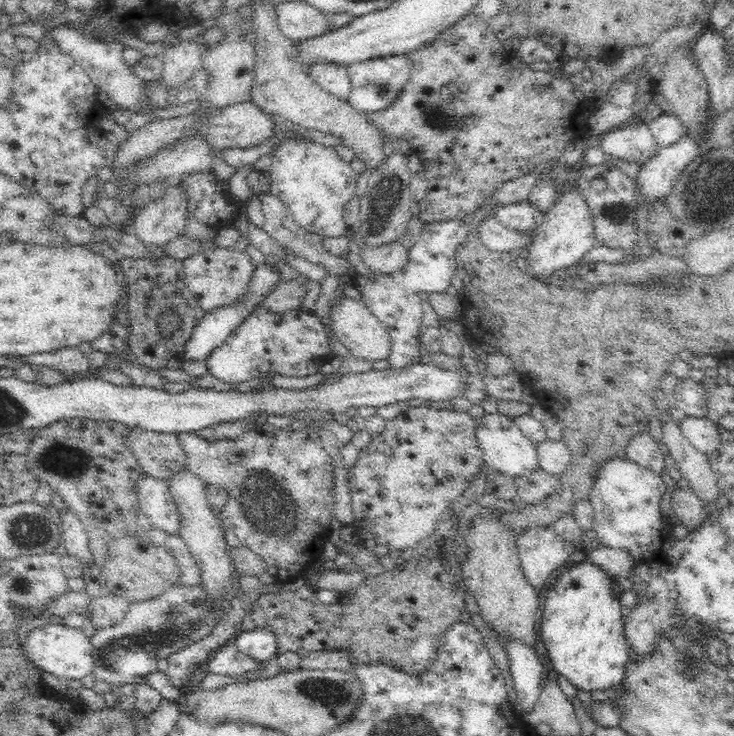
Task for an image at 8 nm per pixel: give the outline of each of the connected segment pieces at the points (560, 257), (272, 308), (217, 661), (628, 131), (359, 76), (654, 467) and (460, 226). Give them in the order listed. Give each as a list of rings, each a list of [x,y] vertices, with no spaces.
[[[570,188],[545,212],[543,221],[536,228],[536,234],[532,236],[526,259],[529,265],[528,273],[542,277],[554,274],[555,270],[566,270],[568,266],[572,266],[572,264],[576,264],[578,260],[584,258],[584,255],[595,246],[594,223],[586,199],[579,190]]]
[[[301,275],[292,281],[281,281],[271,294],[261,303],[261,307],[271,314],[284,314],[298,309],[306,295],[306,277]]]
[[[232,641],[219,648],[206,660],[206,663],[210,672],[232,676],[233,679],[262,666],[262,663],[252,661],[248,656],[238,653],[238,649]]]
[[[637,119],[612,128],[598,138],[603,154],[612,154],[630,163],[640,159],[639,166],[656,154],[658,147],[648,124]]]
[[[401,54],[347,64],[347,71],[351,80],[351,89],[346,102],[359,112],[378,112],[392,105],[392,102],[400,95],[404,84],[410,78],[411,66],[408,57]]]
[[[646,432],[634,436],[626,446],[627,459],[638,466],[654,471],[657,475],[665,475],[664,456],[660,445],[656,444],[654,438]]]
[[[462,219],[425,223],[418,240],[408,249],[408,260],[402,270],[393,274],[372,271],[370,276],[352,270],[354,276],[350,277],[350,284],[361,291],[362,303],[388,332],[391,353],[387,361],[391,369],[406,368],[424,360],[426,352],[419,348],[415,338],[424,316],[421,300],[432,292],[452,291],[450,282],[457,269],[457,246],[472,231],[470,224]]]

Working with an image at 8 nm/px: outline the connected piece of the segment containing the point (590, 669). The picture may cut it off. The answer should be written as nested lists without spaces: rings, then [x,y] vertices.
[[[588,558],[576,563],[569,570],[562,571],[560,578],[546,592],[544,610],[540,612],[539,636],[545,644],[547,650],[545,653],[550,658],[550,664],[577,690],[584,692],[616,689],[621,686],[625,677],[626,663],[629,659],[629,646],[622,626],[625,610],[618,601],[621,589],[611,577],[606,571],[590,563]]]

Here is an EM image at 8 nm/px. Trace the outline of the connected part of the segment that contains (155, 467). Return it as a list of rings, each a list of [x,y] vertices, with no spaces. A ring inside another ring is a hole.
[[[129,427],[129,434],[125,437],[127,448],[136,457],[140,467],[145,473],[164,479],[172,475],[172,472],[187,466],[186,455],[181,450],[178,434],[176,433],[154,433],[144,431],[138,427]]]

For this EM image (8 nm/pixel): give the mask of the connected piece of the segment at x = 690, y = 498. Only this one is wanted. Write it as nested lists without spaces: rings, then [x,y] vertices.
[[[676,486],[670,496],[670,502],[680,523],[689,530],[698,528],[698,524],[707,518],[706,511],[702,507],[703,503],[693,491]]]

